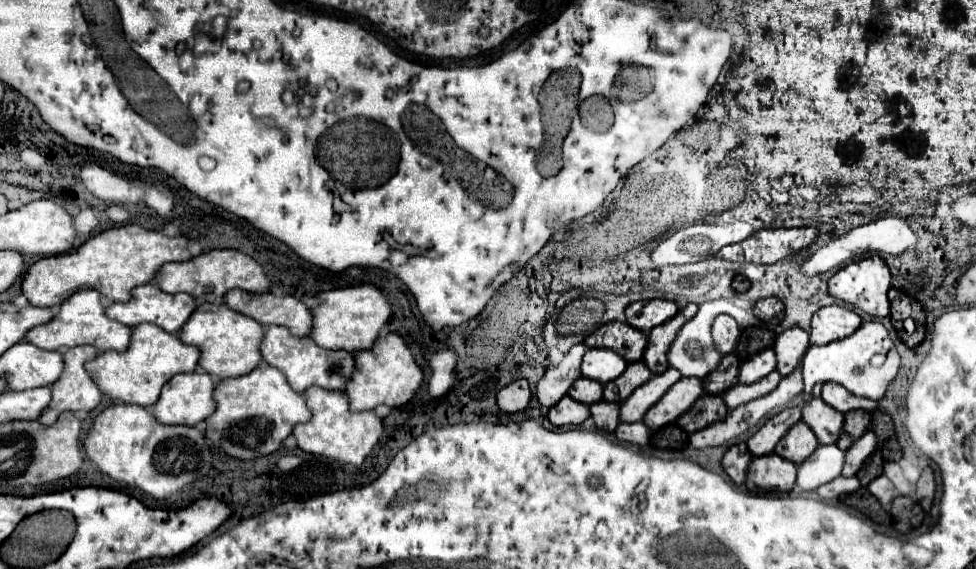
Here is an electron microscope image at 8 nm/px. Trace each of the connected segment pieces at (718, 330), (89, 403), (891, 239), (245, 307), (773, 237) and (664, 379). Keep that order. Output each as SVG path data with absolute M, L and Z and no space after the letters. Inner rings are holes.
M719 315L713 321L713 341L715 341L717 351L723 353L723 355L731 353L737 345L737 339L739 339L737 321L729 315Z
M91 345L65 351L65 371L55 381L55 385L51 385L53 399L39 417L43 425L55 423L63 411L93 411L101 403L103 393L85 371L85 363L95 359L97 353L99 351Z
M881 217L869 225L861 225L851 229L849 233L837 237L835 241L831 241L829 245L821 247L815 255L811 255L805 263L803 263L803 273L805 275L815 275L815 273L823 273L829 271L833 267L839 267L841 263L849 263L855 261L859 257L865 255L873 255L873 253L889 253L889 255L901 255L907 249L913 249L917 245L919 237L915 235L915 231L909 227L909 223L901 217Z
M229 291L223 299L227 307L263 323L285 325L295 337L307 337L313 329L313 313L295 297L275 297L273 293L251 295L247 291Z
M803 227L803 229L761 229L753 237L723 247L717 257L739 263L763 263L771 265L789 255L799 253L801 249L815 243L819 237L819 229Z
M669 367L663 375L653 375L643 387L637 387L627 401L621 403L621 421L635 423L645 417L645 413L681 379L681 373L675 367Z

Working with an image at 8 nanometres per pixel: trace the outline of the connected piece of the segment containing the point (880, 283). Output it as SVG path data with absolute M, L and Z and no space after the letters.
M879 255L861 259L859 263L851 263L851 265L839 269L829 279L829 293L833 297L837 297L845 303L853 303L873 317L887 317L889 315L889 299L887 299L889 289L891 289L891 273Z

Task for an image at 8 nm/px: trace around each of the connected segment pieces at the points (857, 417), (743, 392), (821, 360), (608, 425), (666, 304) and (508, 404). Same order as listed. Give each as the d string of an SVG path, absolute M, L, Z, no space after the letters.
M849 411L845 413L845 425L843 425L843 435L837 441L837 447L841 451L847 451L855 439L859 439L863 433L867 433L871 427L871 413L867 411Z
M773 371L771 375L763 377L763 379L757 381L757 383L751 383L751 385L741 385L741 383L737 383L735 387L731 387L731 389L723 395L723 399L725 399L725 403L727 403L729 409L735 409L735 407L739 407L739 405L743 405L743 403L749 403L749 401L753 401L753 399L759 399L759 397L771 393L771 391L779 385L779 381L781 381L779 371Z
M879 321L863 323L853 335L827 343L811 345L803 357L803 379L805 379L805 403L811 399L811 389L815 383L839 383L849 389L853 395L863 395L867 399L883 399L887 387L897 377L899 371L899 353L889 337L889 331Z
M601 401L591 405L591 417L595 419L595 425L601 431L613 433L615 427L619 425L619 403L609 403L609 401Z
M665 299L637 301L625 309L627 323L635 329L639 327L639 331L651 331L651 327L665 323L667 319L671 319L671 315L677 315L677 313L679 313L679 305Z
M519 379L507 387L503 387L497 393L497 405L505 413L517 413L523 411L531 401L531 391L525 379Z

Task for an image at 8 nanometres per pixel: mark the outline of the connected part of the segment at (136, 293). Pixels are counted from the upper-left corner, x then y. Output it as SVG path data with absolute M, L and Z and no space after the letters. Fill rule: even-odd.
M145 283L133 289L133 297L127 303L113 303L107 307L107 315L111 319L119 319L125 325L139 325L139 323L155 323L161 329L169 331L169 333L179 333L181 327L187 323L187 319L193 315L193 311L197 309L197 301L187 295L187 293L175 293L169 295L165 291L161 291L157 285L153 283Z

